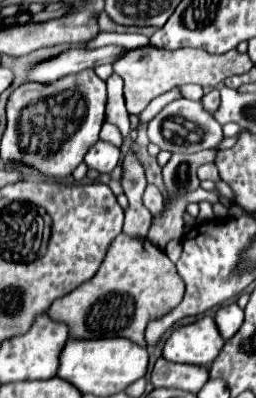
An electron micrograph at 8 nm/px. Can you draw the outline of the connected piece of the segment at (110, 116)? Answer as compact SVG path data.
M111 75L107 79L107 115L105 119L119 127L123 139L131 131L130 115L125 109L125 99L123 99L123 79L119 75Z

